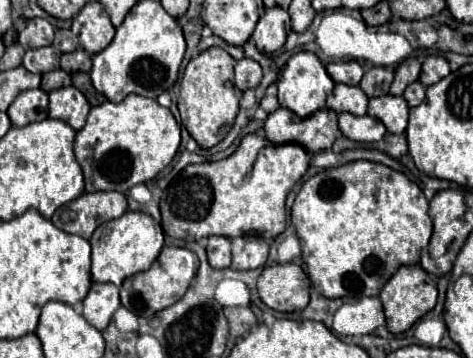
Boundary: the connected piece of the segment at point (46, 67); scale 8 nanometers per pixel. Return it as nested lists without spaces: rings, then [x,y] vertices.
[[[52,45],[27,50],[22,59],[22,66],[32,73],[39,74],[60,69],[60,51]]]

